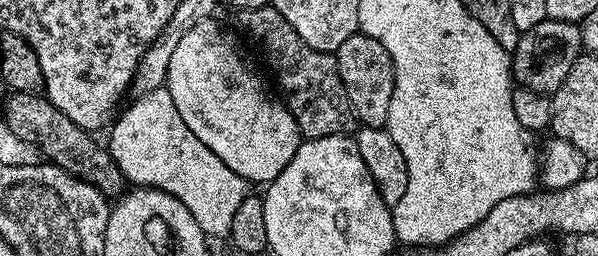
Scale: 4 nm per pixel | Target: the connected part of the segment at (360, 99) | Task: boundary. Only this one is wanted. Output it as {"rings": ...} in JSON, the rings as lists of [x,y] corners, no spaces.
{"rings":[[[357,31],[338,47],[334,54],[338,63],[338,75],[342,75],[342,87],[350,99],[352,116],[361,126],[385,128],[390,115],[390,99],[394,95],[396,68],[382,43],[370,39],[370,35]]]}

